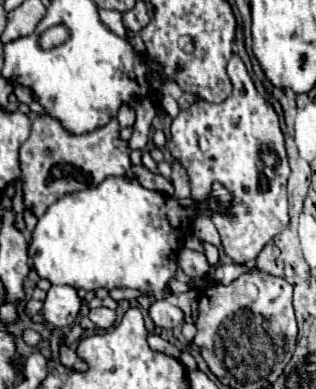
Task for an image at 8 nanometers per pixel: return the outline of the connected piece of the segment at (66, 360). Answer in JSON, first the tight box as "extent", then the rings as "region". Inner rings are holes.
{"extent":[60,339,88,371],"region":[[[62,339],[62,343],[60,343],[60,361],[62,361],[66,367],[72,367],[72,369],[76,369],[76,371],[86,371],[86,369],[88,369],[88,365],[76,355],[74,349],[70,349],[70,347],[66,345],[64,339]]]}

